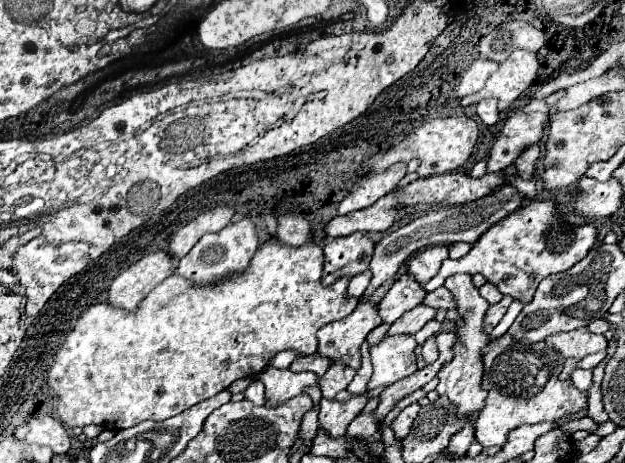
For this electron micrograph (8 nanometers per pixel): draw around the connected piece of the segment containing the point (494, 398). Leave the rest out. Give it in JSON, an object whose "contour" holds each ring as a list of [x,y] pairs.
{"contour":[[[505,334],[485,348],[483,364],[483,388],[489,394],[475,422],[475,438],[481,446],[505,444],[509,432],[523,424],[559,422],[587,410],[587,394],[577,390],[571,380],[561,382],[557,378],[561,372],[561,356],[547,348],[545,342],[525,344]]]}

